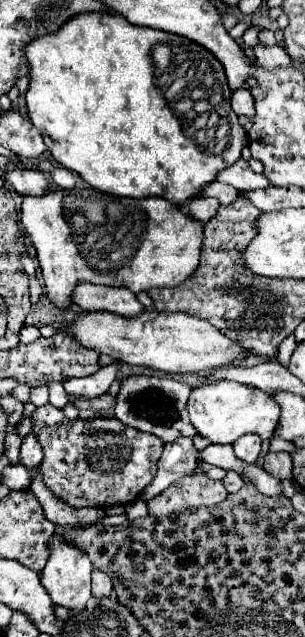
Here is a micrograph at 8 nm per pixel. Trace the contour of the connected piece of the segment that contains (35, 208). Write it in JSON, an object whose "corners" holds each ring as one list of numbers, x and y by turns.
{"corners":[[97,189,85,191,47,191,41,197,23,195,21,227,37,251,47,297,61,309,71,305,71,291,77,283,89,281,99,285,127,287,141,293,153,287,179,285,199,265,203,245,203,223,185,215,177,205,163,197,117,197]]}

